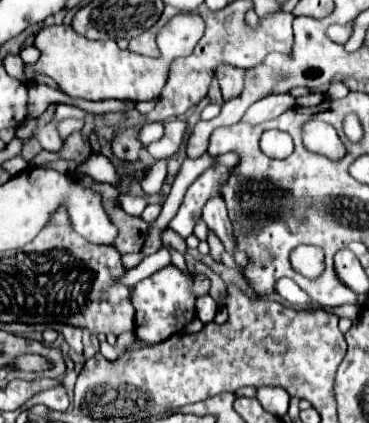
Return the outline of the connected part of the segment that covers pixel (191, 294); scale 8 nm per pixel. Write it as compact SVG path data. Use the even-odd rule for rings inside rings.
M168 264L144 278L134 286L134 310L136 310L136 336L146 344L158 344L170 338L176 332L182 332L184 326L196 316L196 298L208 294L210 280L204 274L182 272L174 264Z

